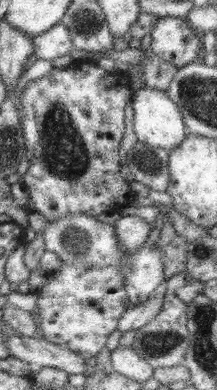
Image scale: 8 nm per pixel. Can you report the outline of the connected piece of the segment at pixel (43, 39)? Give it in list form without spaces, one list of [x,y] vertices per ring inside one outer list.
[[[62,22],[51,26],[46,32],[34,36],[32,44],[36,59],[51,62],[74,51],[68,29]]]

